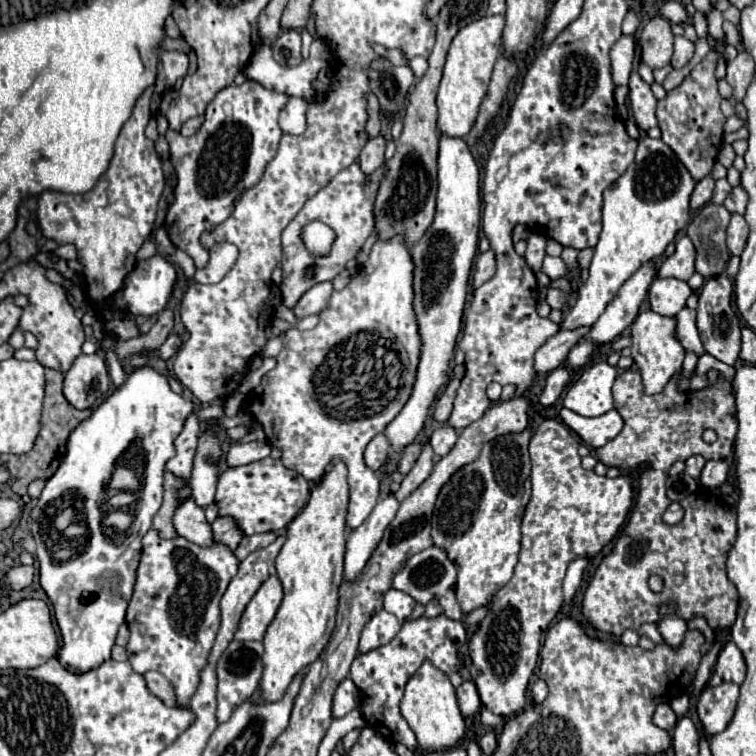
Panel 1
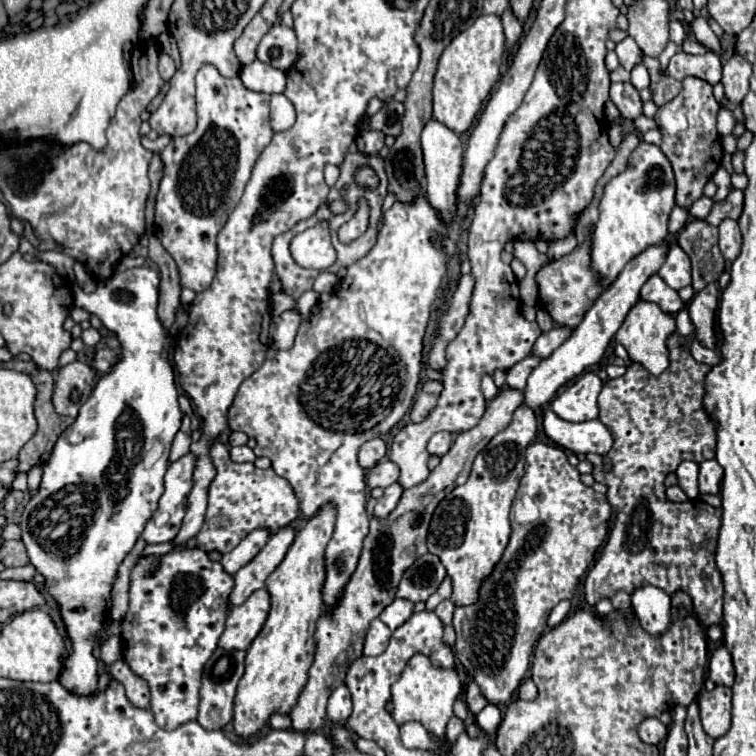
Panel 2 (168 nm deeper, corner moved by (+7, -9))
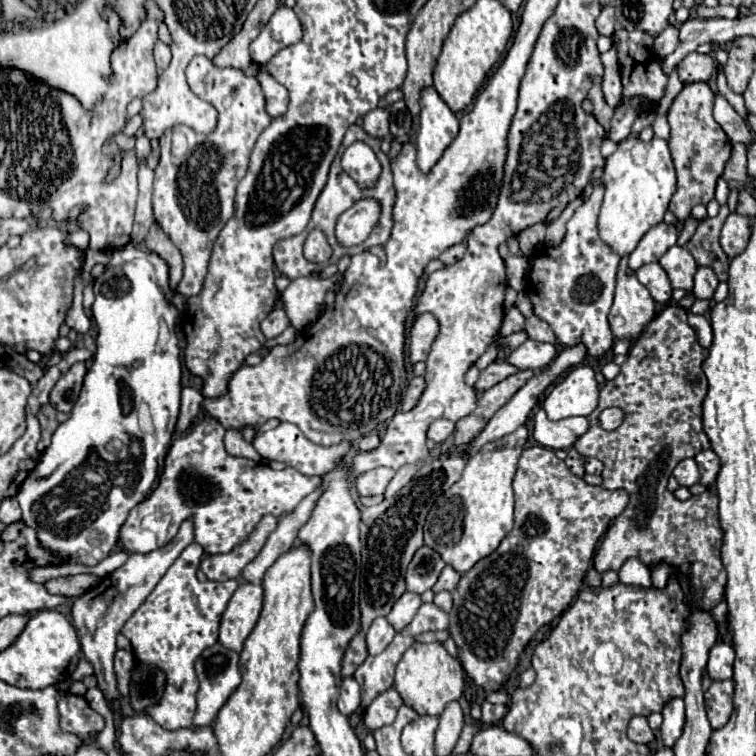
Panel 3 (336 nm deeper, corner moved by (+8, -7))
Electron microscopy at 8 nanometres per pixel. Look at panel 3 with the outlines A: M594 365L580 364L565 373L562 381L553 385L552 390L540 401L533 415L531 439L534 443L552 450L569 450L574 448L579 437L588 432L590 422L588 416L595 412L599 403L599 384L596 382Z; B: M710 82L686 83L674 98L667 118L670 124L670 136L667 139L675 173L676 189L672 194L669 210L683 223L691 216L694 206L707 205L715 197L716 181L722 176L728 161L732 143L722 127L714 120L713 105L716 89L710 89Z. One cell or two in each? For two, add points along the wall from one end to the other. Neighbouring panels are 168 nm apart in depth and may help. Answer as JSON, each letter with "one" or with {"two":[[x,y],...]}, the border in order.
{"A":{"two":[[538,406],[552,419],[577,415],[587,418]]},"B":"one"}

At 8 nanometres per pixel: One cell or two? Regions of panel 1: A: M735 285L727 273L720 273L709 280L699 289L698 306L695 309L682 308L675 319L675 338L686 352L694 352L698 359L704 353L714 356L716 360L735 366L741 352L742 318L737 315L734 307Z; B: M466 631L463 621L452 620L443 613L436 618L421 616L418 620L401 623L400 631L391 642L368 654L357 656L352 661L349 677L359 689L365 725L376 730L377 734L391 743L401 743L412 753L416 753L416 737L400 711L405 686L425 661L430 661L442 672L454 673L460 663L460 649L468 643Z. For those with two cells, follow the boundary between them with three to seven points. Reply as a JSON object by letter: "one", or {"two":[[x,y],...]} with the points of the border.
{"A":{"two":[[695,309],[696,329],[705,352]]},"B":"one"}

